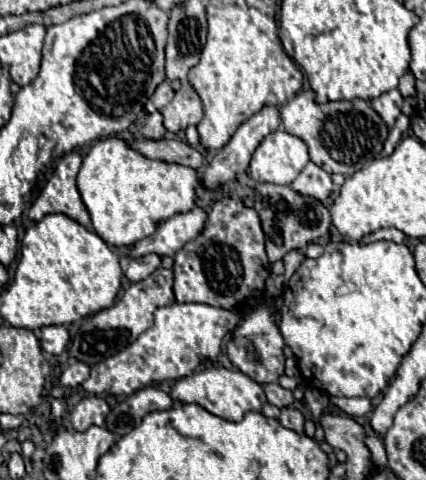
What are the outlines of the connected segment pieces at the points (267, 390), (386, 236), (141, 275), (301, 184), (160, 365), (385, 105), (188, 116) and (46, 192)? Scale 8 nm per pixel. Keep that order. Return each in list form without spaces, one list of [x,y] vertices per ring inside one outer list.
[[[278,382],[264,384],[262,388],[264,388],[264,394],[266,394],[268,402],[270,402],[270,404],[274,404],[274,406],[278,406],[278,408],[286,408],[286,406],[290,406],[290,404],[294,402],[292,392],[290,392],[290,390],[286,390],[286,388],[282,388]]]
[[[384,228],[384,230],[378,230],[378,232],[372,232],[372,234],[368,234],[368,236],[364,236],[360,242],[356,242],[356,244],[368,244],[368,242],[376,242],[376,240],[390,240],[390,242],[396,242],[396,244],[400,244],[400,242],[404,242],[404,234],[400,232],[400,230],[396,230],[396,228]]]
[[[148,254],[148,256],[142,256],[142,258],[132,258],[130,266],[126,270],[126,276],[132,282],[144,280],[146,276],[150,276],[160,266],[160,262],[162,262],[162,258],[158,254]]]
[[[308,162],[306,168],[300,172],[300,176],[290,186],[298,194],[304,194],[304,196],[310,196],[316,200],[324,200],[332,192],[330,176],[322,168],[318,168],[314,162]]]
[[[170,304],[154,312],[154,326],[140,334],[122,352],[92,366],[90,378],[82,388],[90,394],[114,394],[130,396],[150,382],[178,380],[190,376],[208,358],[214,360],[220,354],[224,336],[236,328],[240,316],[230,310],[220,310],[208,304]]]
[[[390,90],[372,102],[372,108],[380,114],[380,118],[384,118],[388,128],[392,128],[396,118],[402,114],[402,100],[404,98],[398,90]]]
[[[182,82],[182,88],[176,92],[174,100],[160,112],[164,116],[166,130],[174,134],[180,130],[186,130],[192,124],[198,124],[204,116],[202,102],[188,82]]]
[[[70,152],[60,158],[56,170],[48,184],[44,186],[42,194],[32,204],[28,218],[38,222],[46,214],[66,214],[68,218],[80,222],[82,226],[90,226],[90,216],[80,200],[80,192],[76,188],[76,176],[82,164],[82,154]]]

